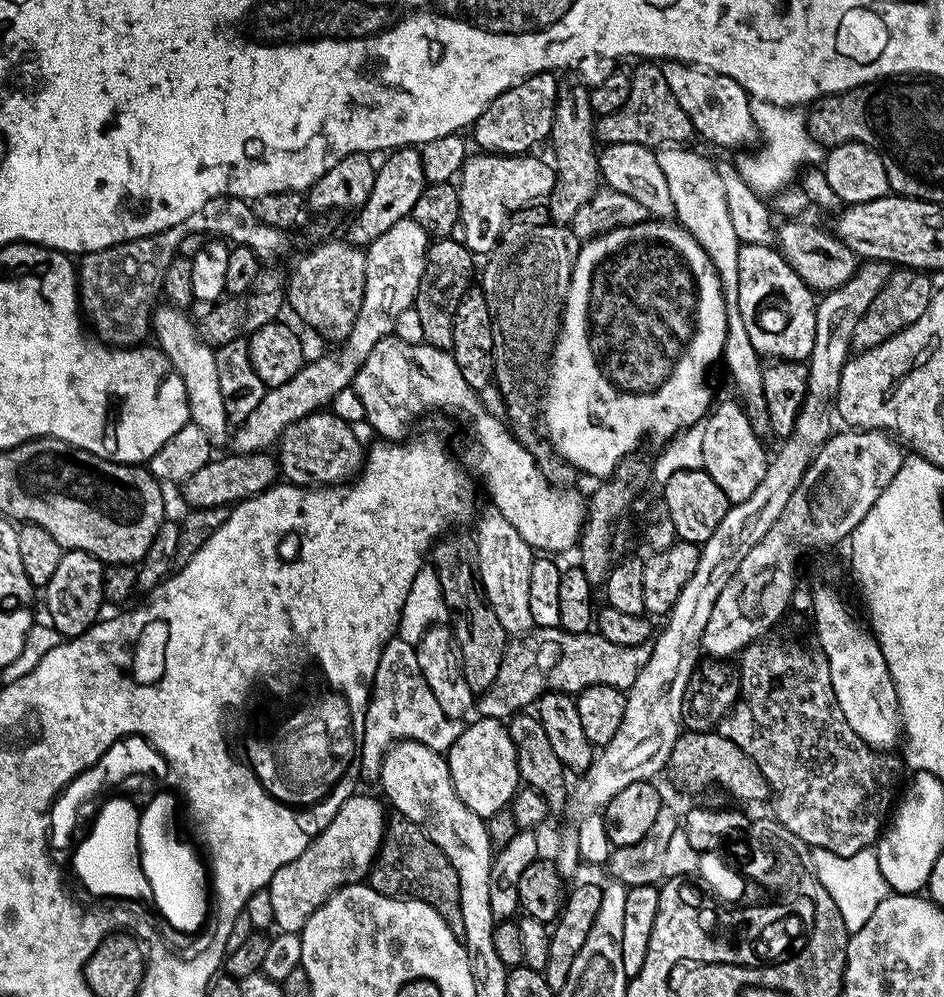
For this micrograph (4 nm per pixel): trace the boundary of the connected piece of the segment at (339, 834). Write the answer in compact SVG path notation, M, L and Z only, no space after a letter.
M349 794L346 802L342 802L342 806L338 806L338 814L334 814L334 818L327 824L323 830L318 833L310 842L310 846L306 846L306 850L302 854L298 854L298 858L294 858L294 862L286 862L286 866L282 866L282 870L278 870L274 874L274 878L268 883L267 890L270 894L271 905L274 908L275 927L281 932L301 932L306 926L306 922L310 918L310 914L314 914L314 910L318 910L318 906L322 906L328 901L329 896L334 895L339 888L344 888L348 884L359 884L367 877L368 872L372 868L372 861L376 859L380 844L384 840L384 829L386 827L386 815L384 816L385 805L375 800L372 796L356 796L357 794Z

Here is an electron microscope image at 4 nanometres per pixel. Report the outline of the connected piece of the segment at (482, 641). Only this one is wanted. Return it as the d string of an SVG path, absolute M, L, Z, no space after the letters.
M464 530L439 537L431 550L430 562L438 574L442 598L448 607L450 627L460 647L462 674L466 674L466 682L473 694L479 694L492 685L494 678L498 678L498 666L502 666L510 637L484 597L475 537L471 533L464 533Z

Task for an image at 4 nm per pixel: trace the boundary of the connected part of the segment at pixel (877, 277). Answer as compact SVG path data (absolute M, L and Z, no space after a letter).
M870 260L861 263L853 276L840 288L836 288L833 292L823 293L819 297L816 306L814 350L806 361L808 389L804 395L804 404L800 407L800 413L792 427L792 433L779 441L780 450L776 456L774 454L769 459L766 474L762 478L762 482L758 482L754 494L750 494L750 498L746 498L741 504L731 505L726 518L722 518L722 522L718 522L714 534L710 534L710 538L705 544L699 545L698 570L694 570L690 582L686 582L686 586L682 586L682 594L678 594L678 602L674 602L671 612L663 621L663 624L665 623L664 633L660 637L658 637L659 635L655 637L656 645L655 640L651 645L646 666L642 666L642 674L638 674L638 678L634 678L634 686L630 686L626 690L626 714L622 714L622 726L618 726L618 734L614 734L614 738L610 738L610 742L595 753L588 771L577 779L580 780L577 784L574 784L574 800L584 807L582 809L603 809L604 805L609 804L614 798L614 794L626 790L626 786L634 786L634 782L652 780L659 772L663 773L667 769L670 750L674 750L674 742L678 742L684 728L688 683L698 667L696 655L700 652L703 630L706 628L706 622L709 621L710 612L718 599L718 594L725 589L726 582L730 582L730 578L734 578L734 570L738 570L738 566L742 566L742 558L746 558L746 554L750 554L750 550L754 550L754 546L758 546L758 542L762 542L766 530L770 530L770 526L774 526L774 522L778 522L778 518L782 518L782 510L786 510L786 502L790 502L790 494L794 494L794 490L798 490L798 482L802 482L802 474L806 474L810 462L820 453L820 447L834 434L832 416L834 420L842 370L853 351L854 326L858 326L858 318L862 318L862 314L866 314L866 310L870 310L870 302L874 302L874 294L878 294L878 290L882 290L889 275L890 268L885 261Z

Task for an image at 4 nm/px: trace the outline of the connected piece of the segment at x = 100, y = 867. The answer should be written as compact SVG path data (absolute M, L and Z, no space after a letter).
M115 803L108 804L103 810L103 815L96 824L94 836L88 838L87 843L84 843L83 848L80 848L80 853L76 857L76 865L80 870L80 875L83 879L79 883L80 888L86 890L92 889L92 884L96 884L95 892L114 892L122 895L124 900L140 900L144 892L152 889L152 880L144 872L140 865L140 850L139 844L132 846L124 846L126 836L134 836L134 830L122 830L128 828L130 824L126 822L126 810L132 810L128 804Z

